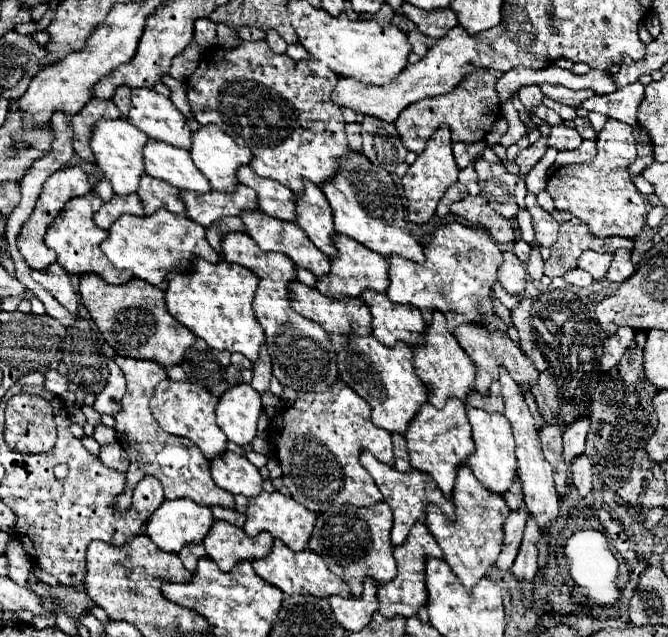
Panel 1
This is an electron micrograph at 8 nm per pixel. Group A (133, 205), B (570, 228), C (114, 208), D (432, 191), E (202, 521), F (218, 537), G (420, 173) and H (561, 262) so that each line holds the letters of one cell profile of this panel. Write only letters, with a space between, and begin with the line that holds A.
A C
B H
D G
E
F

